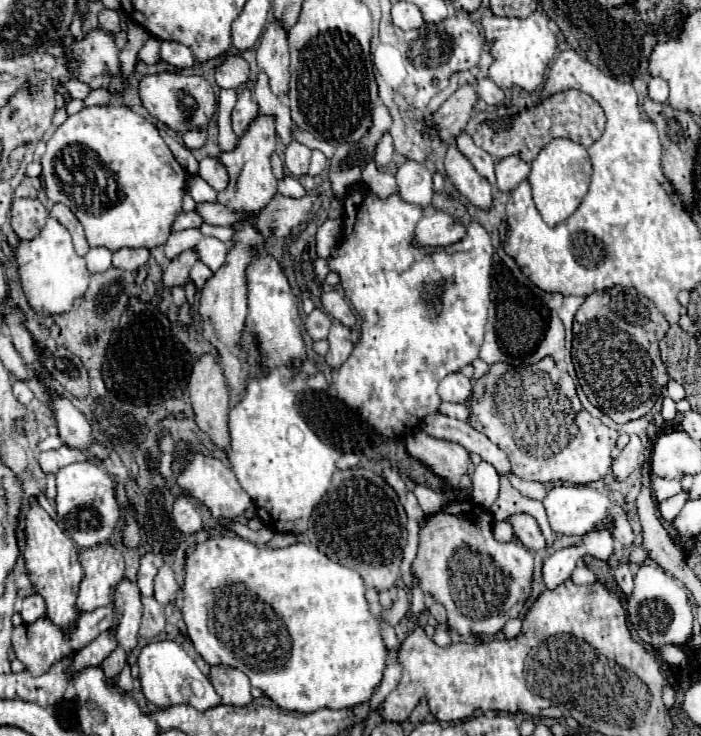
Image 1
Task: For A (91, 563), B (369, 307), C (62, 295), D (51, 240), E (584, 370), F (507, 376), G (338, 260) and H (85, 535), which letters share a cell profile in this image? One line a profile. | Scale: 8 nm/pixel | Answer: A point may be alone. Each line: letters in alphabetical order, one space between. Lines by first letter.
A
B G
C D
E
F
H

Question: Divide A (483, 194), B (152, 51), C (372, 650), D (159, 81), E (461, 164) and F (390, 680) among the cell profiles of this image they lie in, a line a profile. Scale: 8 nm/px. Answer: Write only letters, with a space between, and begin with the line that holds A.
A E
B
C
D
F

